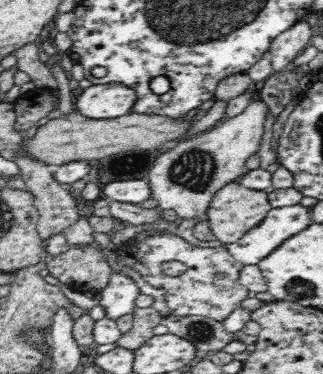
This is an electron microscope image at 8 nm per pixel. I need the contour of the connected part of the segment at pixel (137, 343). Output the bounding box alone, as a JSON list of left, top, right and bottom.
[116,307,162,351]

